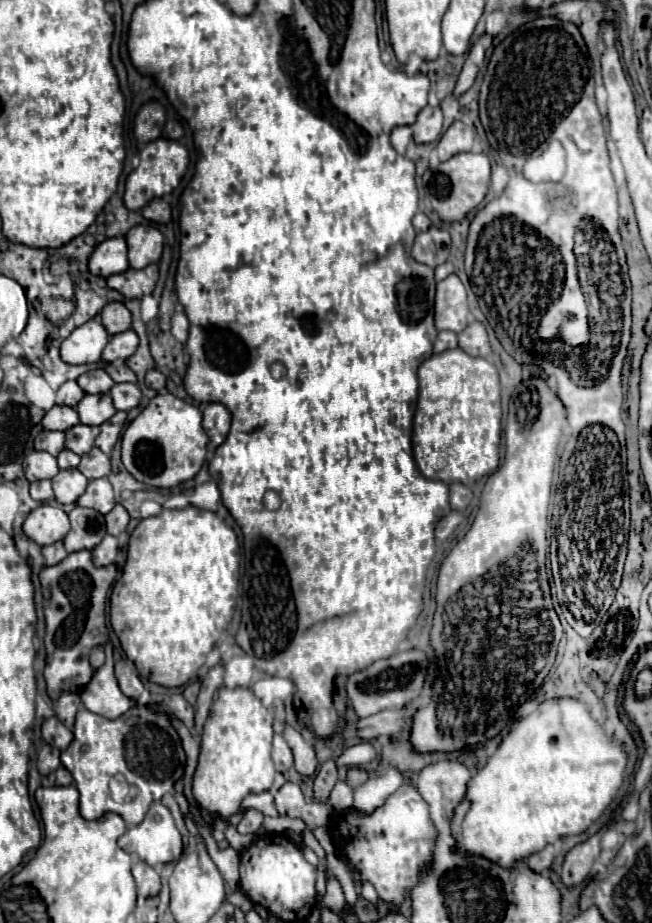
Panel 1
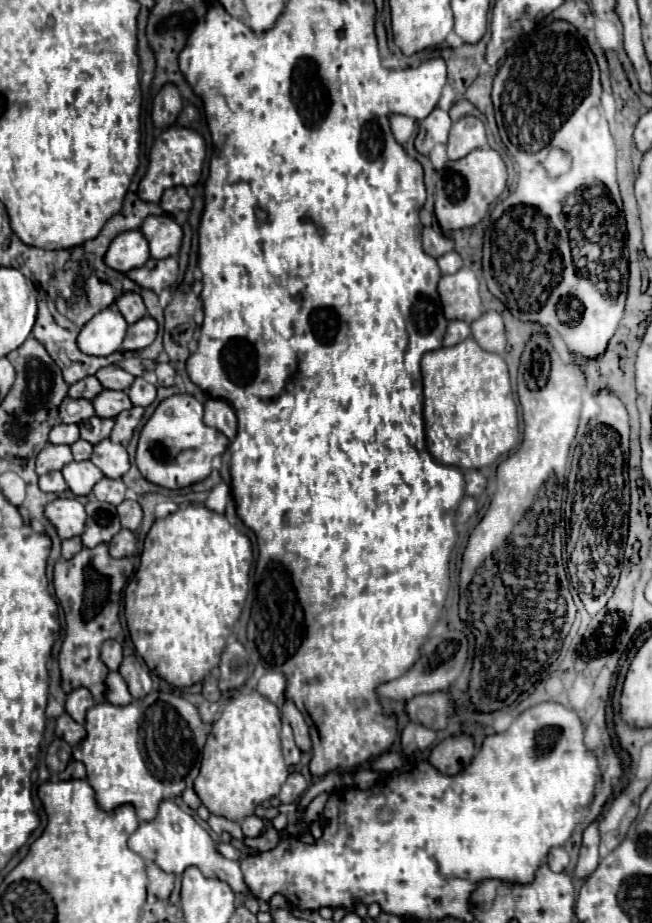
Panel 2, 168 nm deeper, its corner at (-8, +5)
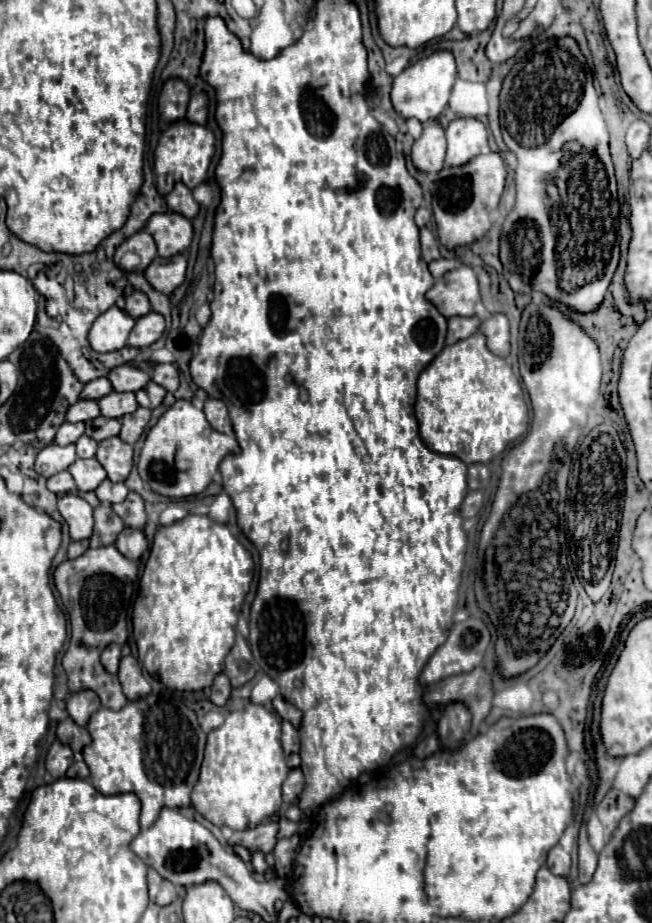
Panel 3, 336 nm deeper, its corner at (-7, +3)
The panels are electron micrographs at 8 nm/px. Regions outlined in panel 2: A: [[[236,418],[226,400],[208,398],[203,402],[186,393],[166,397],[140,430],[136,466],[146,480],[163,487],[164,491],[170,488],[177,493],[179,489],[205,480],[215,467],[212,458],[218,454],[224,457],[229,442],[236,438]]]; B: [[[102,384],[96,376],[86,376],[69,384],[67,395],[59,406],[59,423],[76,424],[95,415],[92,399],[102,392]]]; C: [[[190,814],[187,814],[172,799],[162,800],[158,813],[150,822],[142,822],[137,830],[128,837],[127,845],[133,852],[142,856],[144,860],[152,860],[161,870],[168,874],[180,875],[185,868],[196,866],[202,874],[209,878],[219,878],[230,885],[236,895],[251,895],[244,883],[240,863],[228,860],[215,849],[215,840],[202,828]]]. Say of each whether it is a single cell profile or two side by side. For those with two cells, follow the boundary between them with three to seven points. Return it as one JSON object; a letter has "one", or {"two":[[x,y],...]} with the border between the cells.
{"A":{"two":[[204,402],[203,421],[217,429],[229,441]]},"B":{"two":[[66,395],[79,398],[91,400]]},"C":"one"}

